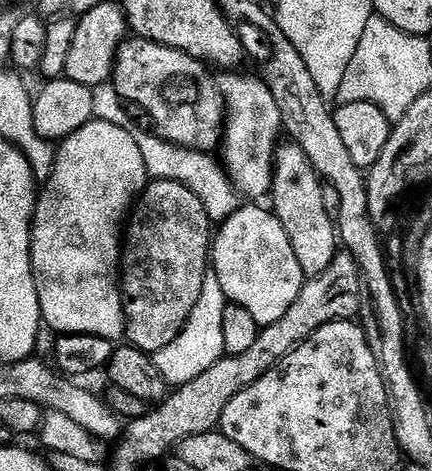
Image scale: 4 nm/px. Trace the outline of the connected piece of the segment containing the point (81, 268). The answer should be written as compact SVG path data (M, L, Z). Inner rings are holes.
M91 120L76 132L61 139L54 156L54 169L45 179L38 195L38 203L34 209L34 222L30 225L30 263L34 269L34 279L38 289L38 299L42 309L42 321L47 327L55 330L55 335L87 334L88 336L118 340L126 333L124 319L126 313L122 307L122 287L120 285L120 263L124 249L124 227L128 215L138 197L148 185L148 175L144 168L144 156L140 156L140 144L135 135L124 132L124 128L116 128L116 124Z

